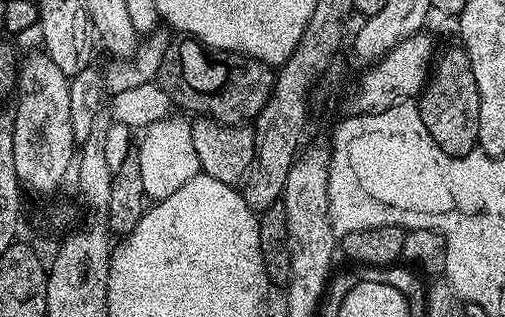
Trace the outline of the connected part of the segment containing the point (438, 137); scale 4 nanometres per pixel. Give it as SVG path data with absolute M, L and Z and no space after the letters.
M449 48L438 55L435 67L416 101L423 126L435 143L449 156L468 156L477 148L479 138L479 90L475 87L475 74L471 74L471 62L465 49Z

